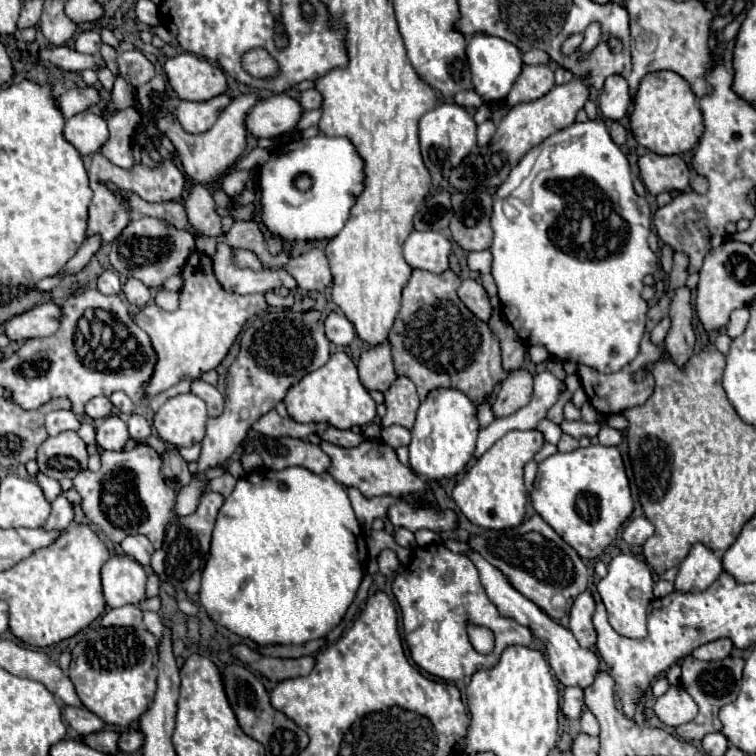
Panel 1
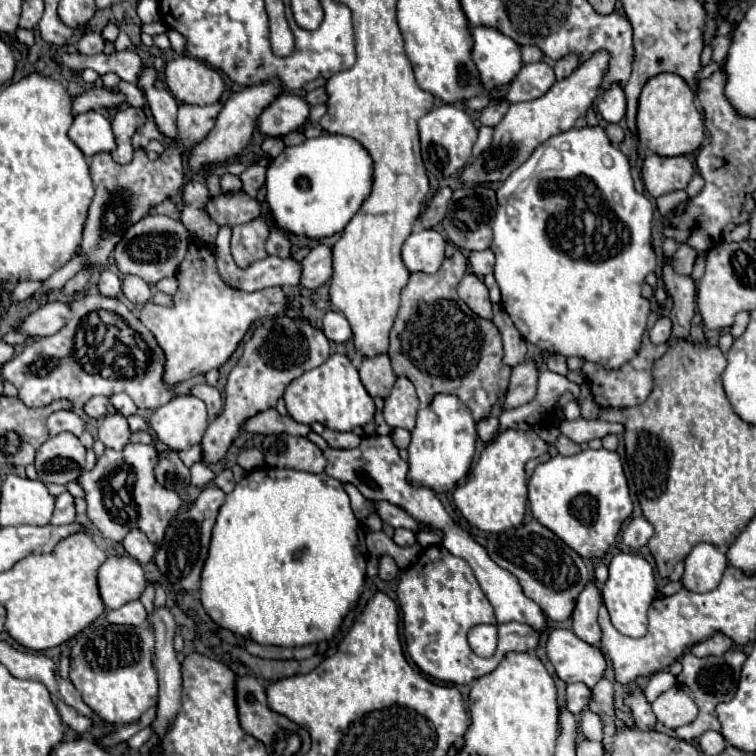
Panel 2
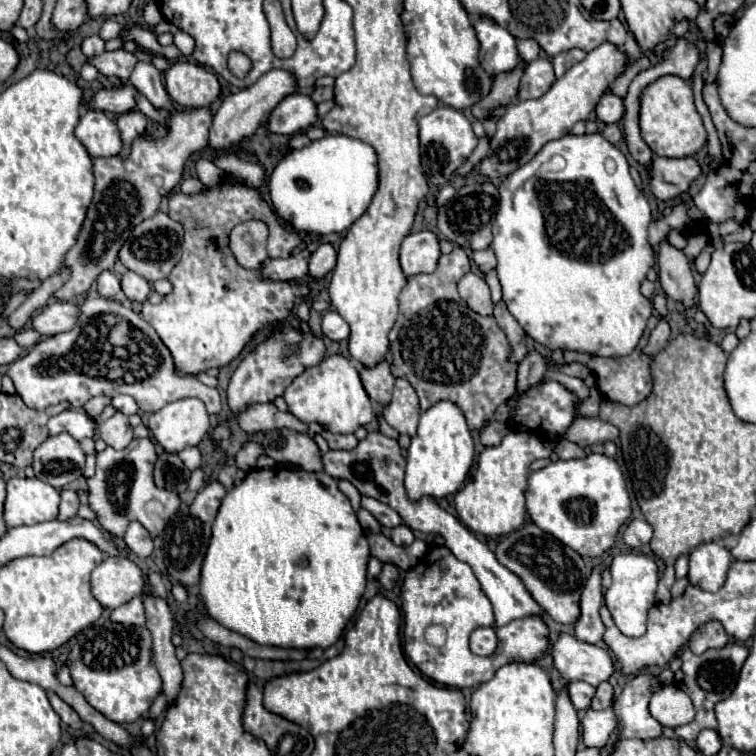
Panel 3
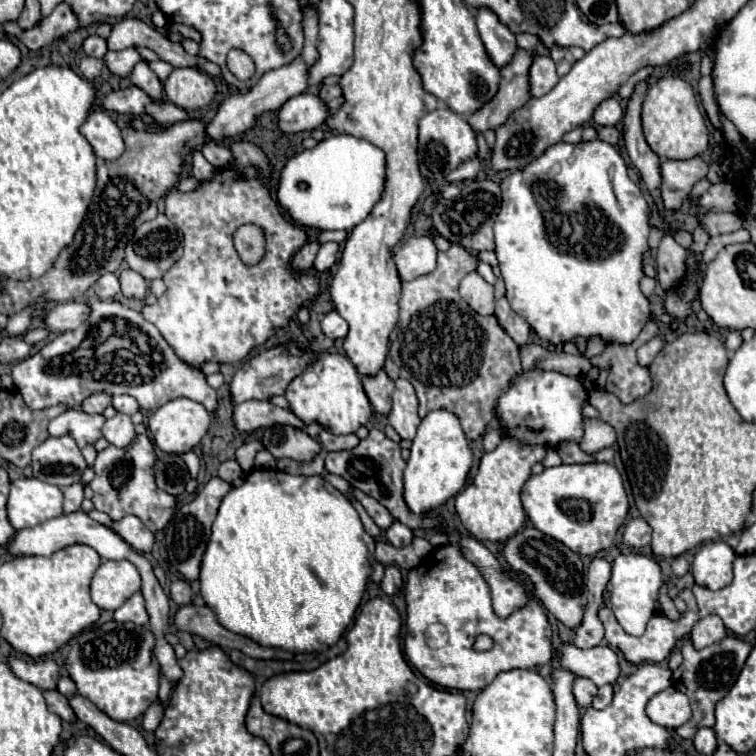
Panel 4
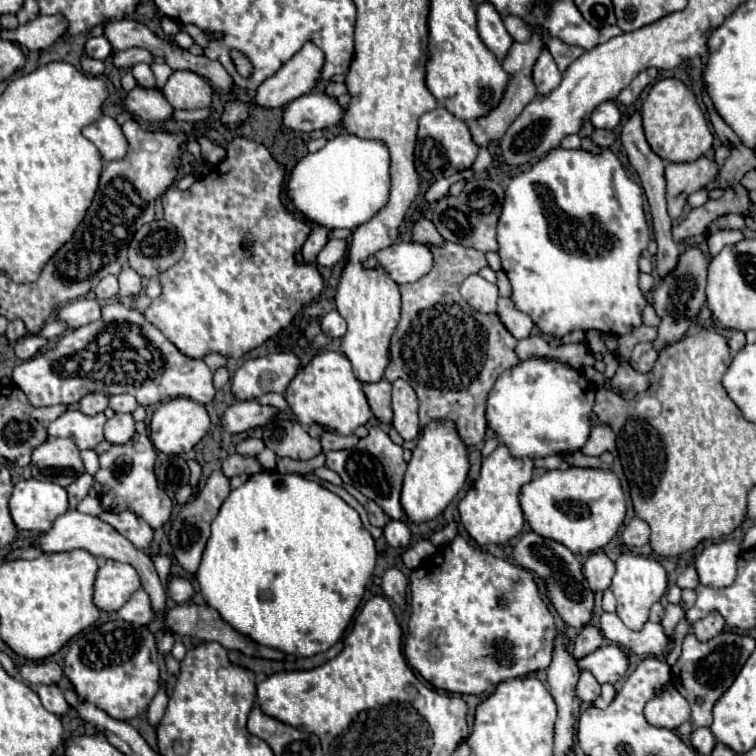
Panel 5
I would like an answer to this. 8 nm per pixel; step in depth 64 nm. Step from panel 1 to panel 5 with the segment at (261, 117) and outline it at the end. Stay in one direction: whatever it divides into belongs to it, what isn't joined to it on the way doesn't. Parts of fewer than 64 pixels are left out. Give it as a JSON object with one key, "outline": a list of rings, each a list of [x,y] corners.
{"outline":[[[304,94],[284,110],[284,126],[296,132],[324,130],[340,124],[344,108],[326,94]]]}

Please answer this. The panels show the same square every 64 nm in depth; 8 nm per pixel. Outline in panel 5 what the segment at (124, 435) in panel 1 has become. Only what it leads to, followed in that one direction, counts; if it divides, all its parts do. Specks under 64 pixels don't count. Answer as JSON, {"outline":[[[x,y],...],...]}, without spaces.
{"outline":[[[114,414],[104,424],[104,438],[110,444],[126,444],[134,436],[134,420],[132,414]]]}

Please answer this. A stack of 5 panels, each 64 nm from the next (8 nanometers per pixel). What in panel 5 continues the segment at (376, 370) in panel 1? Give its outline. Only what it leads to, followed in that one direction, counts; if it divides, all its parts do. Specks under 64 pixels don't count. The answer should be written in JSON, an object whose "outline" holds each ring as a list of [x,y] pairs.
{"outline":[[[382,378],[380,382],[368,382],[364,384],[364,394],[368,398],[368,404],[374,412],[374,416],[380,422],[390,422],[392,420],[392,406],[390,406],[390,392],[392,392],[392,384]]]}

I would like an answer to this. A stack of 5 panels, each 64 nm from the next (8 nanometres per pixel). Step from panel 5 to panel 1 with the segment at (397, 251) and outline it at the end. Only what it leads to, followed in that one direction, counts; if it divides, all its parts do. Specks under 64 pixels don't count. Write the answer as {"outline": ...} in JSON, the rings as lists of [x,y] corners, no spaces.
{"outline":[[[412,232],[404,242],[404,258],[412,268],[422,268],[432,274],[442,274],[450,268],[448,256],[452,252],[452,240],[442,232]]]}

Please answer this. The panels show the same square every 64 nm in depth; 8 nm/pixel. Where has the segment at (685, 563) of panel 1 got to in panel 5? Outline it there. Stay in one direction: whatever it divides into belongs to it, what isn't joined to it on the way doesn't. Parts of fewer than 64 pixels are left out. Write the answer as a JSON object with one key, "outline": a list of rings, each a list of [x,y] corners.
{"outline":[[[732,540],[706,546],[694,562],[700,582],[710,588],[730,586],[736,578],[738,556],[740,556],[740,546]]]}

